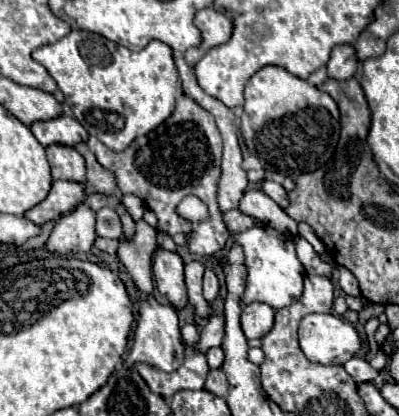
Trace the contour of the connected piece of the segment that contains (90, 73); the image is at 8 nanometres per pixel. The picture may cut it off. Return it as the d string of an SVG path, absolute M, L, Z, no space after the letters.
M71 31L57 43L35 49L33 59L41 63L55 79L65 95L65 101L69 101L75 119L89 131L89 135L95 135L113 151L123 151L125 147L129 147L129 143L133 143L135 137L147 135L149 131L153 131L153 127L159 127L173 113L179 77L171 47L161 41L151 41L141 51L129 51L127 47L121 47L97 33Z

